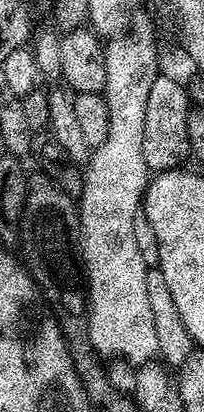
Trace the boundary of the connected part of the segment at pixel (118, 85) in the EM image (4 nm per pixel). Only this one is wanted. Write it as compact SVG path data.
M147 19L134 20L133 26L122 37L115 37L106 44L105 47L105 85L102 89L103 100L107 102L109 109L109 133L105 141L99 147L90 152L90 159L85 164L85 174L83 176L83 192L77 200L79 208L79 234L83 245L83 264L87 266L87 328L89 329L89 341L93 341L93 349L100 357L110 357L111 359L125 359L132 365L142 365L152 362L158 356L157 349L157 329L153 329L153 312L149 309L149 293L145 293L147 284L148 268L141 257L141 252L137 249L137 237L135 236L135 222L141 214L141 204L143 195L147 192L149 182L149 168L145 161L143 152L143 142L145 141L145 105L149 102L149 88L153 81L160 75L159 51L155 48L155 35L151 32L151 23Z

